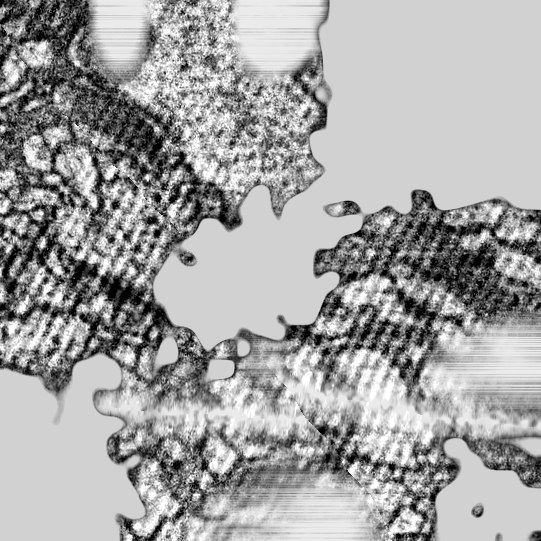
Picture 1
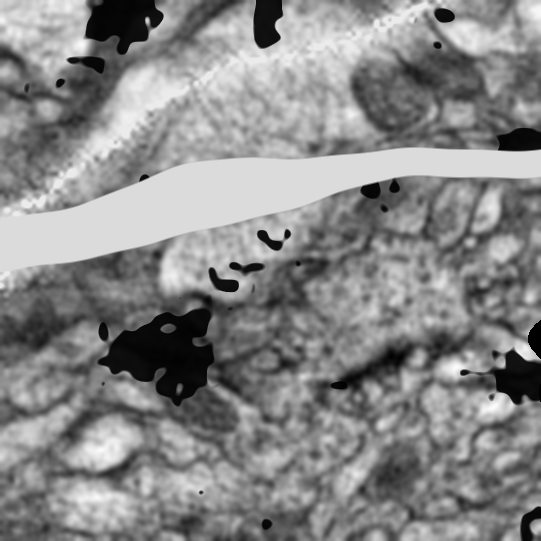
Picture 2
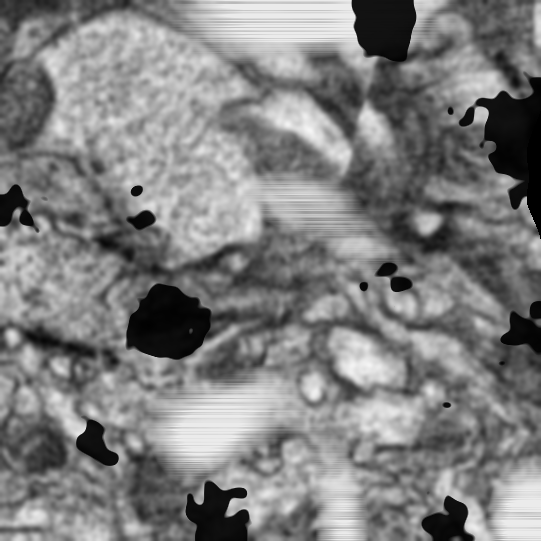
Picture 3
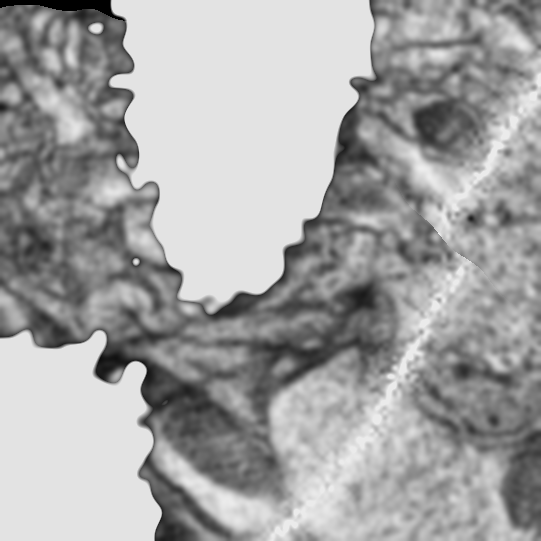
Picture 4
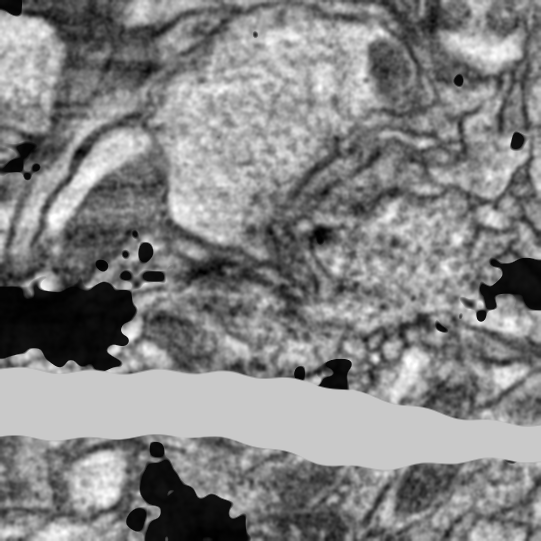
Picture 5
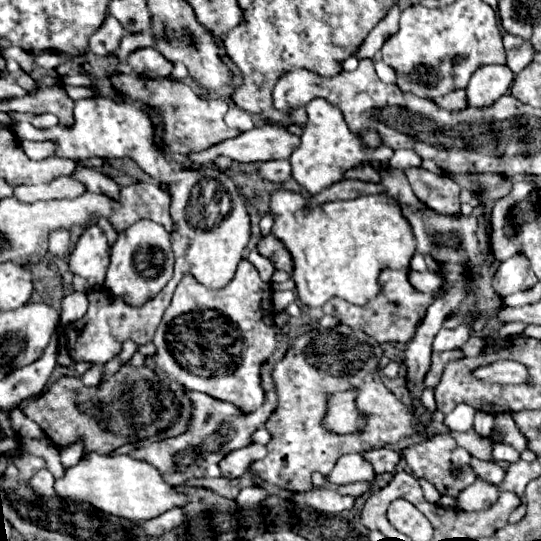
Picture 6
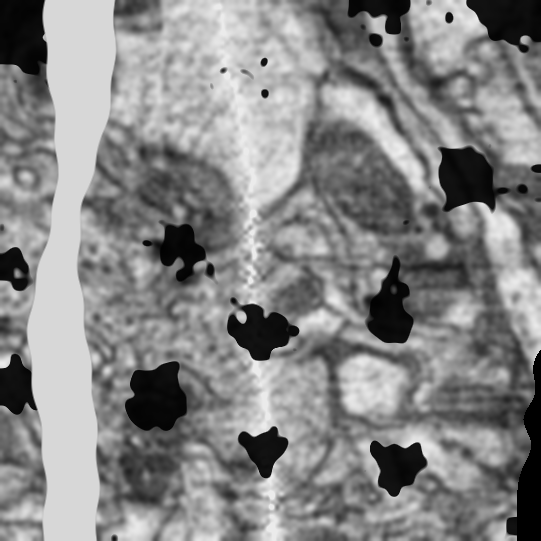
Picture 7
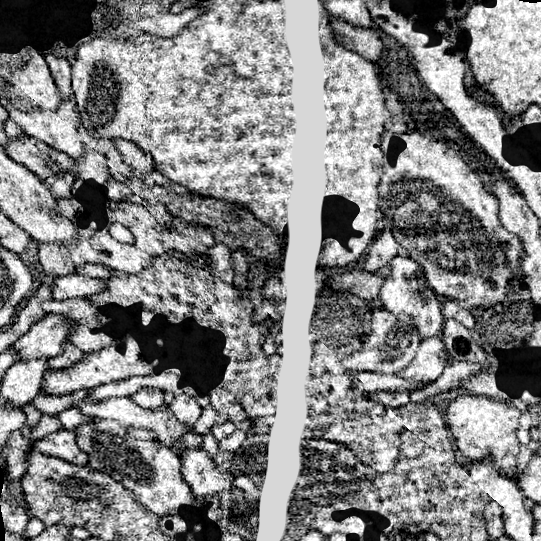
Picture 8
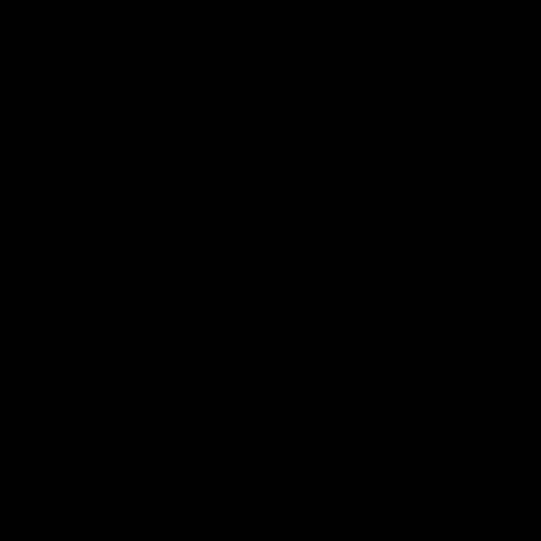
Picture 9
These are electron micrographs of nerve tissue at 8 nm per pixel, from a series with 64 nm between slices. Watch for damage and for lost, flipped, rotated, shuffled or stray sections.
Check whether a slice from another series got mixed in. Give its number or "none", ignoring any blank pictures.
6

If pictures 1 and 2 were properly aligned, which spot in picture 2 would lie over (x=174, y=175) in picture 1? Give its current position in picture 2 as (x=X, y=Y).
(x=328, y=253)

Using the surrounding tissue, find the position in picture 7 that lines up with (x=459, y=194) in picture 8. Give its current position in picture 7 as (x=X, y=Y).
(x=386, y=152)

